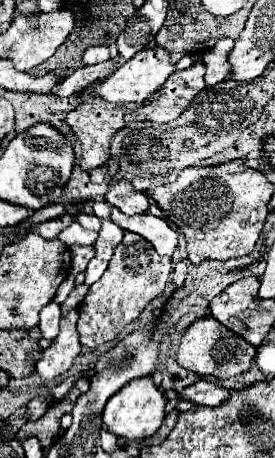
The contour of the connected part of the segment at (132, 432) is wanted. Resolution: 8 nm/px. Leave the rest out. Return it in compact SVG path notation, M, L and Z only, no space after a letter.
M139 377L139 379L129 381L121 391L117 391L107 401L107 405L103 409L103 423L117 437L145 439L145 437L153 435L161 427L161 423L165 419L165 405L167 405L167 397L153 383L153 379L151 377Z

